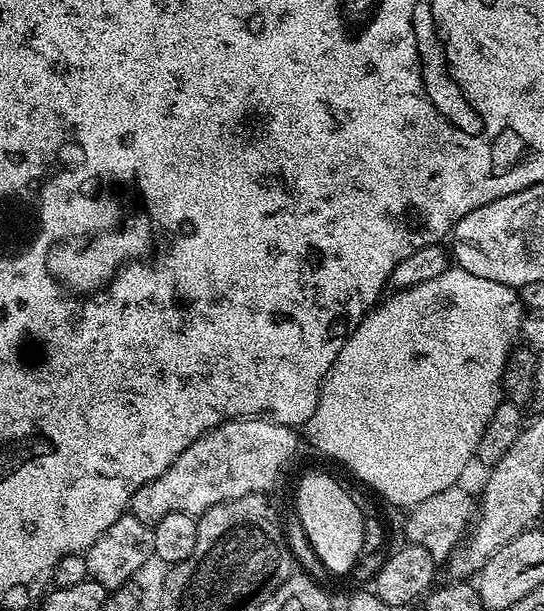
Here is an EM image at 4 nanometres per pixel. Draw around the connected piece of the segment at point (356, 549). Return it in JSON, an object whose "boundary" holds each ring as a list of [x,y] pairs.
{"boundary":[[[308,473],[296,485],[296,513],[316,557],[332,573],[348,573],[363,554],[365,514],[354,505],[350,492],[328,473]]]}

